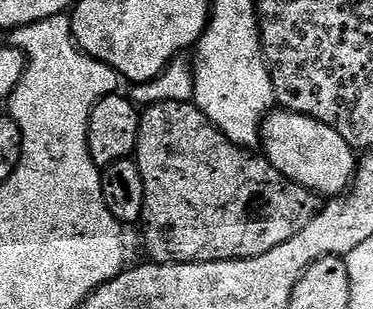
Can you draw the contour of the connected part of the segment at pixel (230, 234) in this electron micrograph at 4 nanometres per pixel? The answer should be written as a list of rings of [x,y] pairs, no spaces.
[[[160,102],[154,106],[146,106],[140,111],[139,136],[137,137],[137,149],[135,161],[139,168],[139,176],[143,176],[143,192],[145,193],[145,207],[141,213],[140,229],[145,229],[145,250],[150,254],[152,261],[157,264],[166,262],[230,262],[240,258],[254,258],[263,256],[263,252],[271,252],[271,248],[279,248],[279,244],[289,242],[291,236],[299,236],[307,224],[317,215],[319,209],[318,195],[312,190],[295,184],[290,178],[282,176],[276,168],[270,164],[269,159],[252,149],[236,146],[223,136],[207,120],[207,116],[193,102]]]

